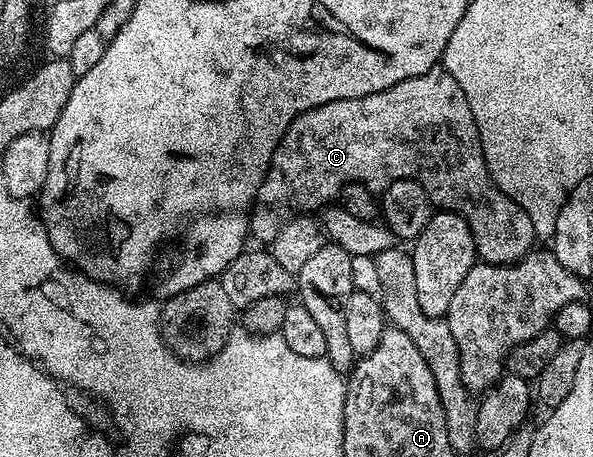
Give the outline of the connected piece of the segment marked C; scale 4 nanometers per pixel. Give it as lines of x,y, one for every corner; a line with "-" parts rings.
441,65
432,68
431,71
423,75
408,77
404,81
400,81
400,85
392,85
380,93
372,93
366,97
356,97
355,99
336,99
331,103
313,107
302,115
297,115
292,121
292,125
288,125
282,140
278,142
278,147
274,150
274,156
270,162
270,168
266,170
266,175
262,178
262,184
254,198
254,206
250,208
250,235
253,238
273,241
276,233
280,233
280,229
284,229
284,225
288,225
288,221
296,218
296,213
314,213
317,207
323,206
322,208
325,208
327,205
333,204
341,196
342,189
350,183
363,183
369,191
381,193
385,191
388,185
392,185
392,181
400,181
401,179
416,180
428,193
430,202
434,204
435,208
451,211
466,218
470,226
470,232
474,234
474,249
477,258
481,262
515,263
516,260
524,258
535,246
536,236
532,225
532,217
528,217
528,213
512,197
506,196
494,184
486,168
485,158
482,155
481,137
478,136
476,118
472,115
472,109
469,108
464,90
461,89
456,79
452,77
452,73
446,71
446,68

